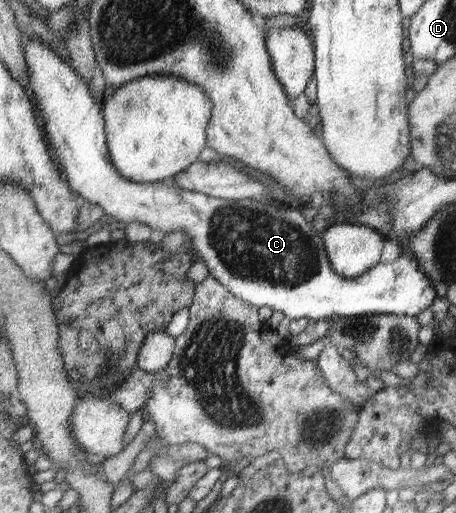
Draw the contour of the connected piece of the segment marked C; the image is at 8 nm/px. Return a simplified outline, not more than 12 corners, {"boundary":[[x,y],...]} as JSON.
{"boundary":[[22,32],[70,189],[118,223],[185,232],[246,304],[310,321],[417,316],[411,252],[340,277],[298,210],[122,177],[102,102]]}

